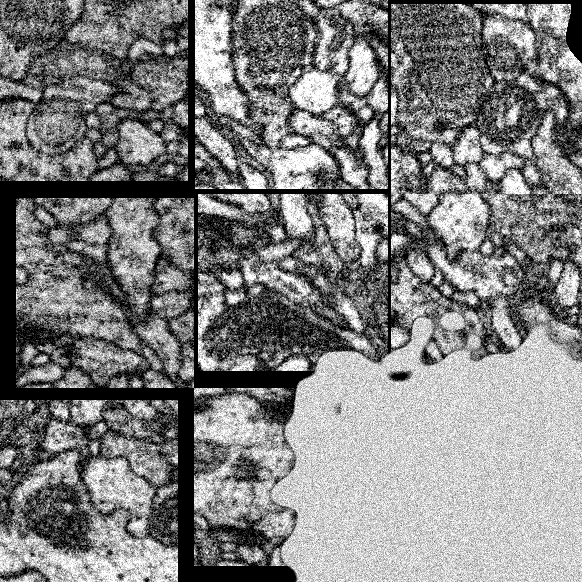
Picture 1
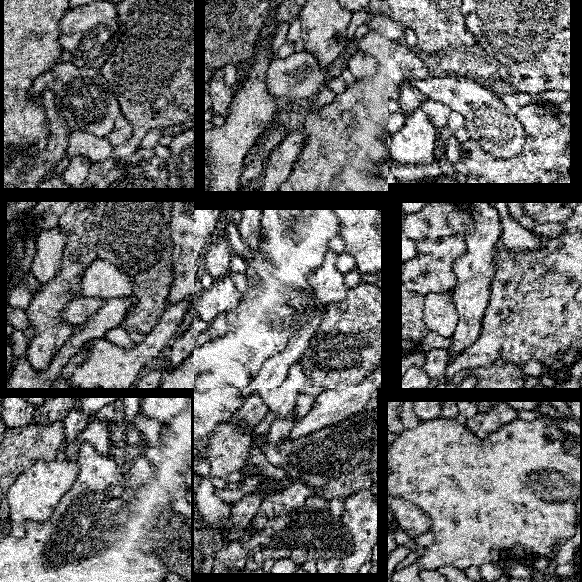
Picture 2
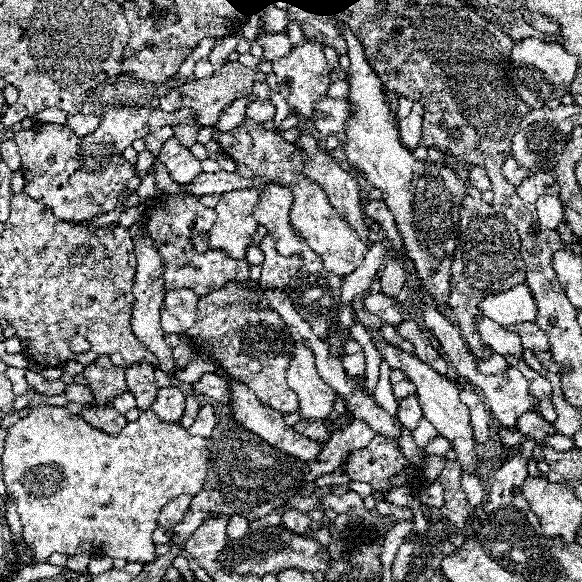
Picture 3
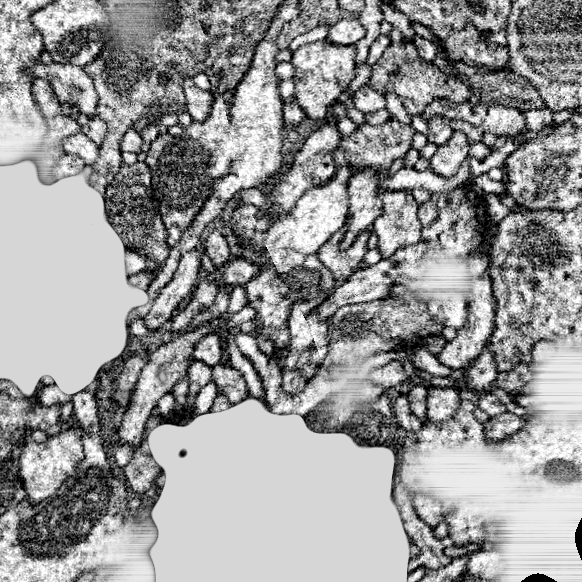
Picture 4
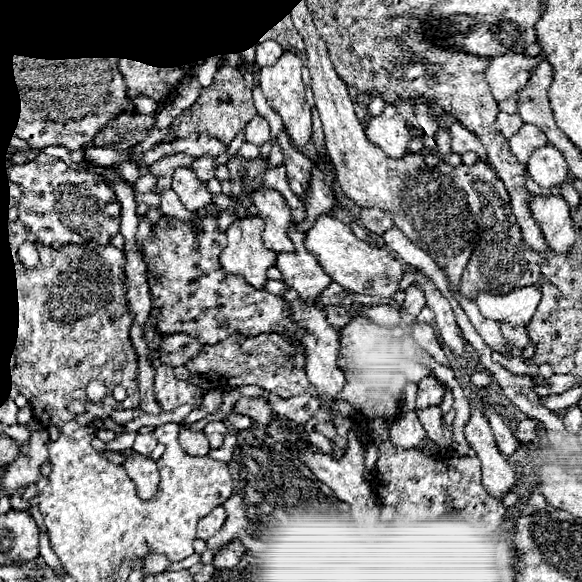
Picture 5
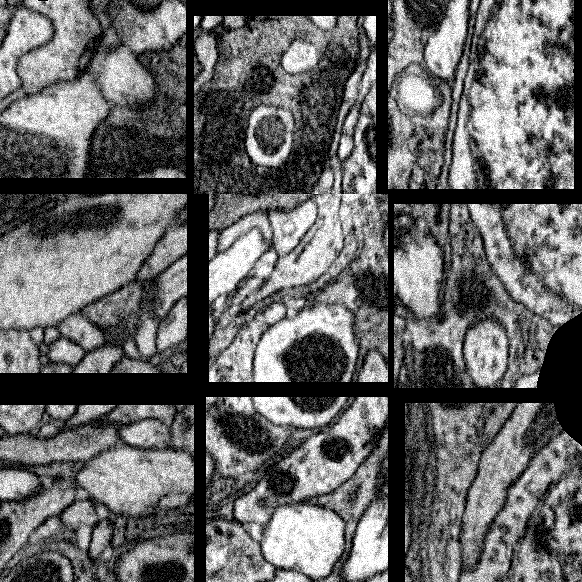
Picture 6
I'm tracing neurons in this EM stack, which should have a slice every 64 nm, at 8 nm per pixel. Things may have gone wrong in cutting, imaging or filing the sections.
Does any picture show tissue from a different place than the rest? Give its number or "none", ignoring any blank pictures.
6

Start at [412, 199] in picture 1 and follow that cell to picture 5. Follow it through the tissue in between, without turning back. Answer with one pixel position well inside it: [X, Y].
[269, 53]

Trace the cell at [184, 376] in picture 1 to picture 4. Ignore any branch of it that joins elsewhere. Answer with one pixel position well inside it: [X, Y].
[392, 374]

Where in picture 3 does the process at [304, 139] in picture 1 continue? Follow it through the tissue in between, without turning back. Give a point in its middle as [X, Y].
[497, 363]

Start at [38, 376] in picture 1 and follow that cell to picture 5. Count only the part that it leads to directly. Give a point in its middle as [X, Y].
[124, 442]

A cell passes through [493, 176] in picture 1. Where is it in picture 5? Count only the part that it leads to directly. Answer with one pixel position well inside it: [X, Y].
[529, 137]

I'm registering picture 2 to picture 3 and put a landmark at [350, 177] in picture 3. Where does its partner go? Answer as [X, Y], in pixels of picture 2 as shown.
[277, 144]

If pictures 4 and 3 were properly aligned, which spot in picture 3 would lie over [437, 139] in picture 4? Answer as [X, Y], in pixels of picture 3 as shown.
[194, 145]

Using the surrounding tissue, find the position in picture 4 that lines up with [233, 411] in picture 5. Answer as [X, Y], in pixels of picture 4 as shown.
[399, 375]

